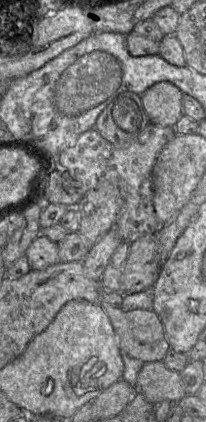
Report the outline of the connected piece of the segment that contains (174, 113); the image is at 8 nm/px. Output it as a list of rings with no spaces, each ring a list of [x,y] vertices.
[[[171,82],[152,85],[142,95],[142,103],[150,124],[174,127],[183,115],[183,92]]]

